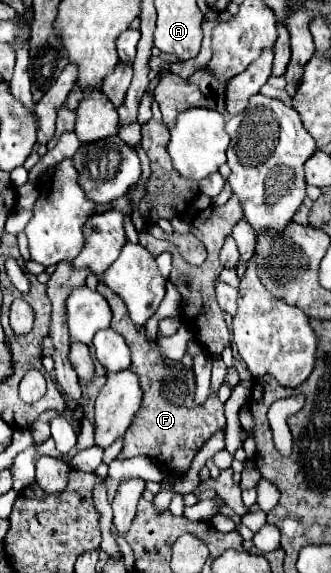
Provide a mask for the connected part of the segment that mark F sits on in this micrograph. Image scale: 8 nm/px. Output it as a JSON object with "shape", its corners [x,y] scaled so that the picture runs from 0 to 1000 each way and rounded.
{"shape":[[[314,494],[296,497],[296,511],[332,529],[332,539],[344,546],[332,571],[381,592],[381,599],[399,613],[393,644],[423,654],[423,672],[435,682],[429,707],[375,759],[369,794],[375,798],[441,794],[441,798],[477,805],[483,812],[495,812],[508,822],[526,822],[526,818],[568,822],[598,784],[653,752],[671,752],[683,745],[677,703],[665,703],[653,686],[634,686],[610,707],[592,703],[586,700],[586,689],[592,689],[586,644],[556,640],[544,630],[508,634],[483,613],[483,602],[471,599],[471,592],[447,592],[441,571],[411,571],[411,564],[399,564],[375,525],[344,508],[326,508],[326,501]]]}

